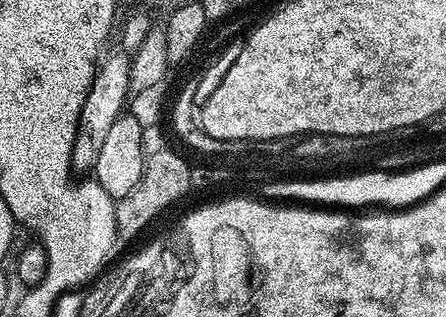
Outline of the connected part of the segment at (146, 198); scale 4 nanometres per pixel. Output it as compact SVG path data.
M142 124L142 151L144 152L144 166L142 179L138 179L138 187L130 191L130 195L119 198L116 207L116 235L121 242L136 237L159 213L175 206L173 197L179 196L187 185L187 174L184 170L183 156L175 153L168 146L164 133L159 124Z

